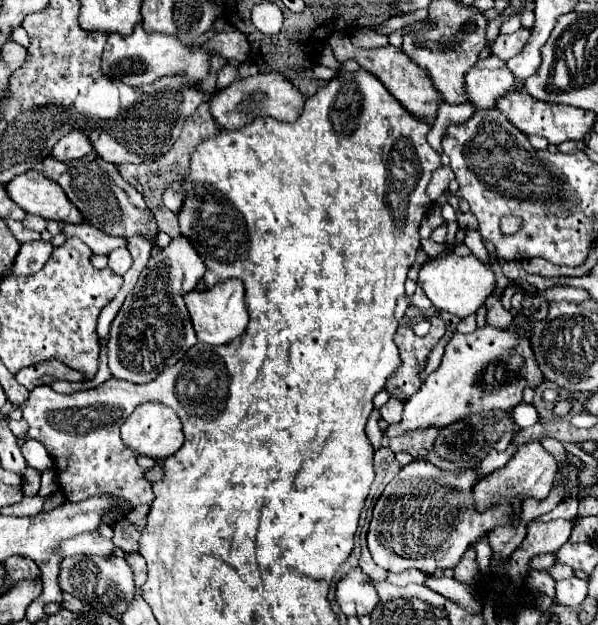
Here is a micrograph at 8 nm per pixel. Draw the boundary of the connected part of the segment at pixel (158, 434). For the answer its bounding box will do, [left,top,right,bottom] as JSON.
[120,404,184,460]

